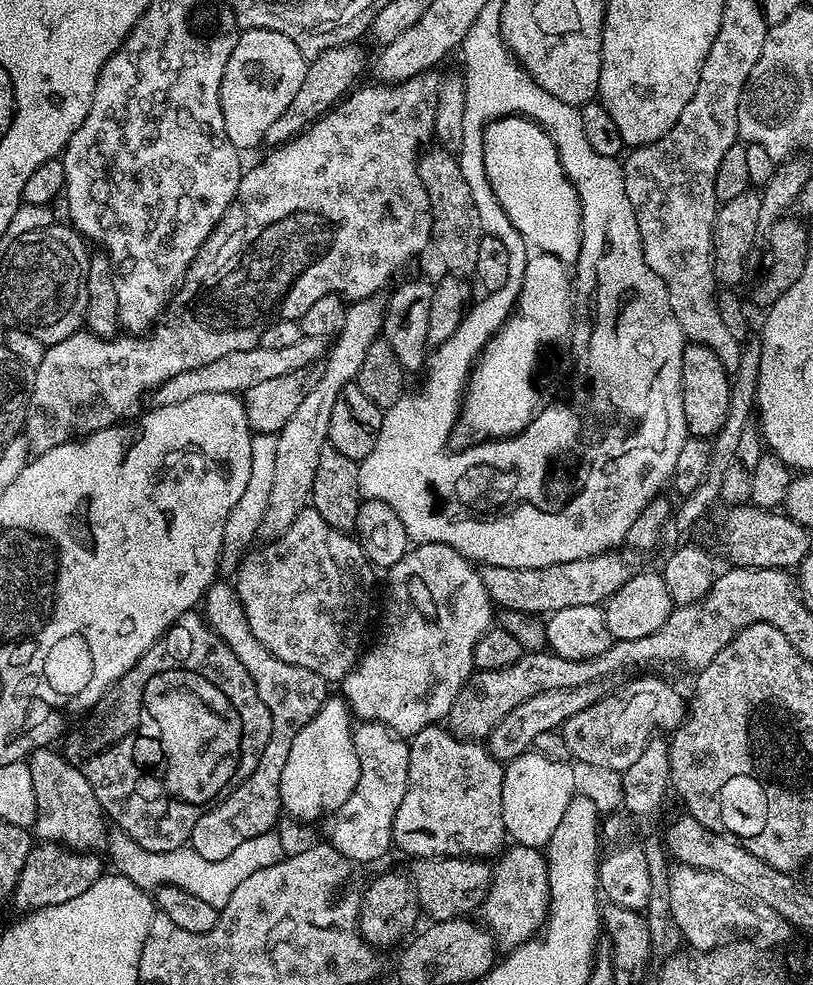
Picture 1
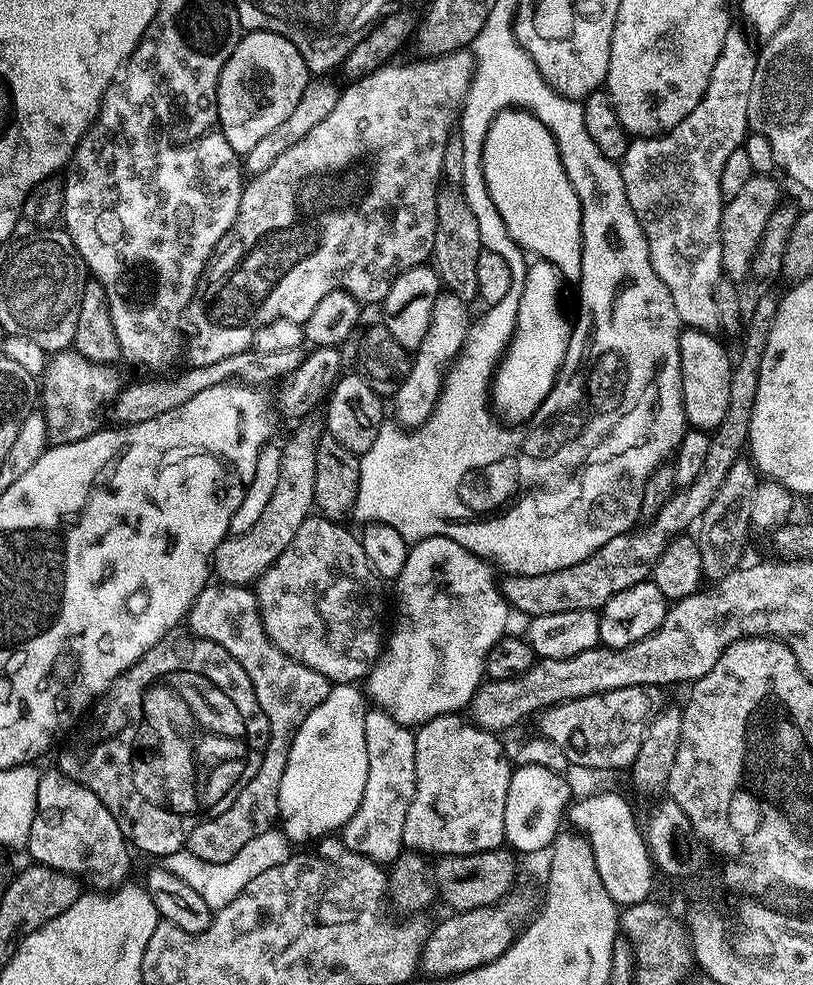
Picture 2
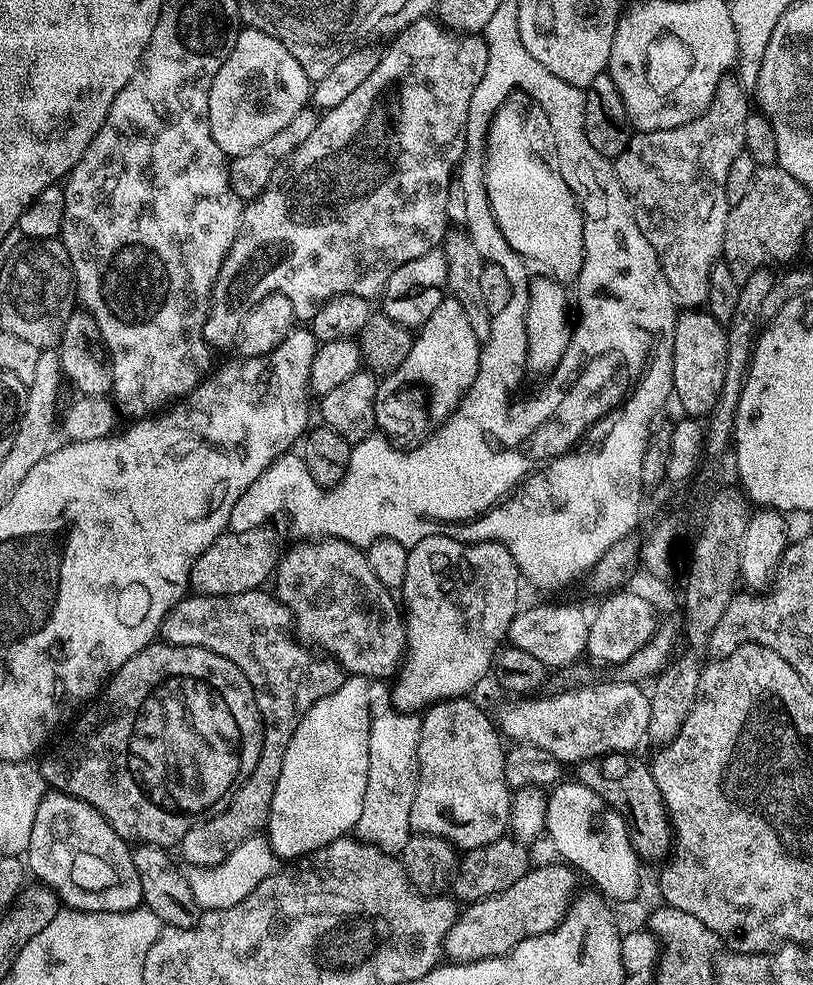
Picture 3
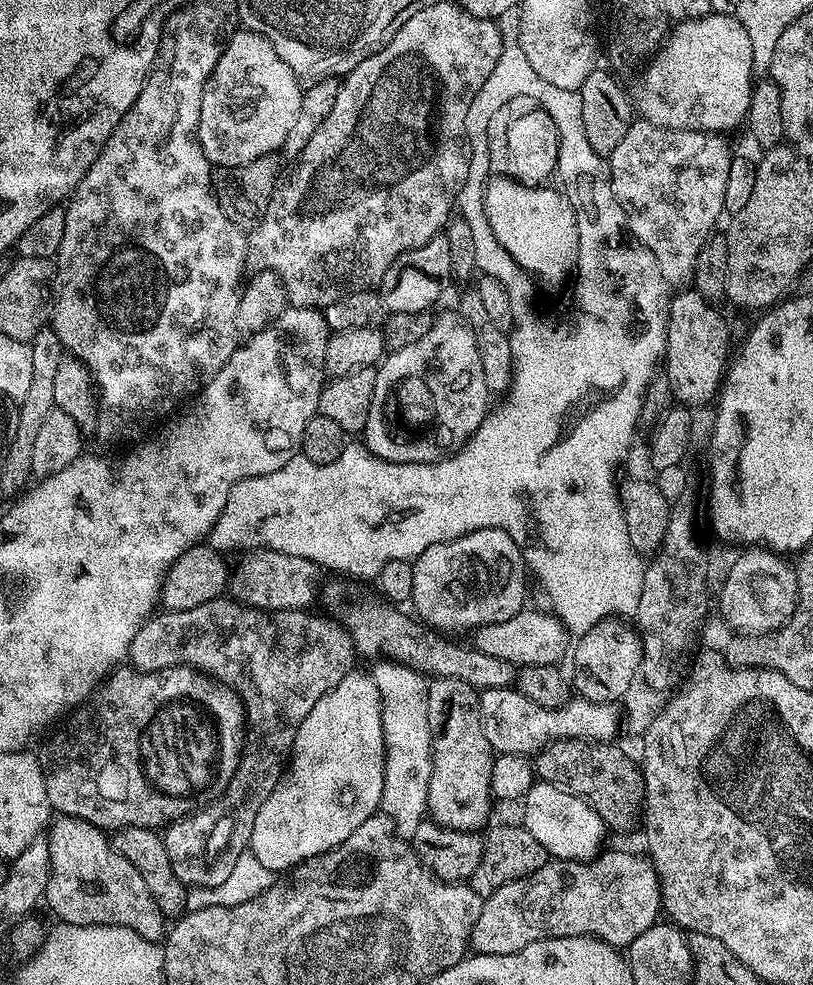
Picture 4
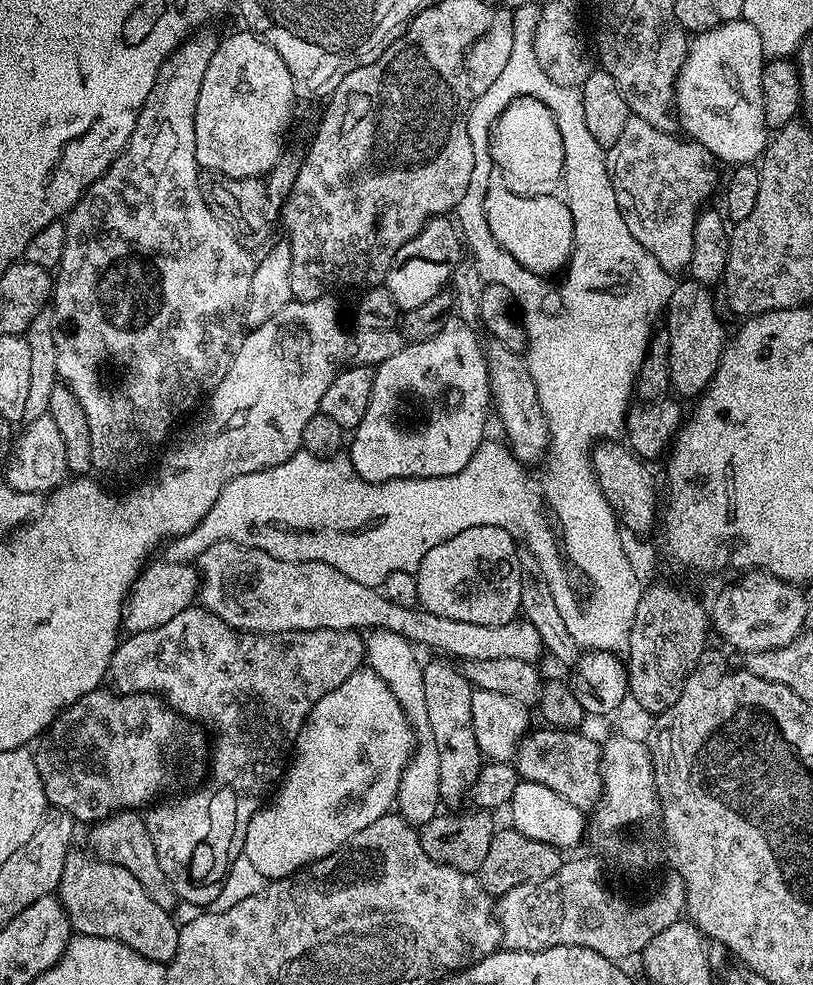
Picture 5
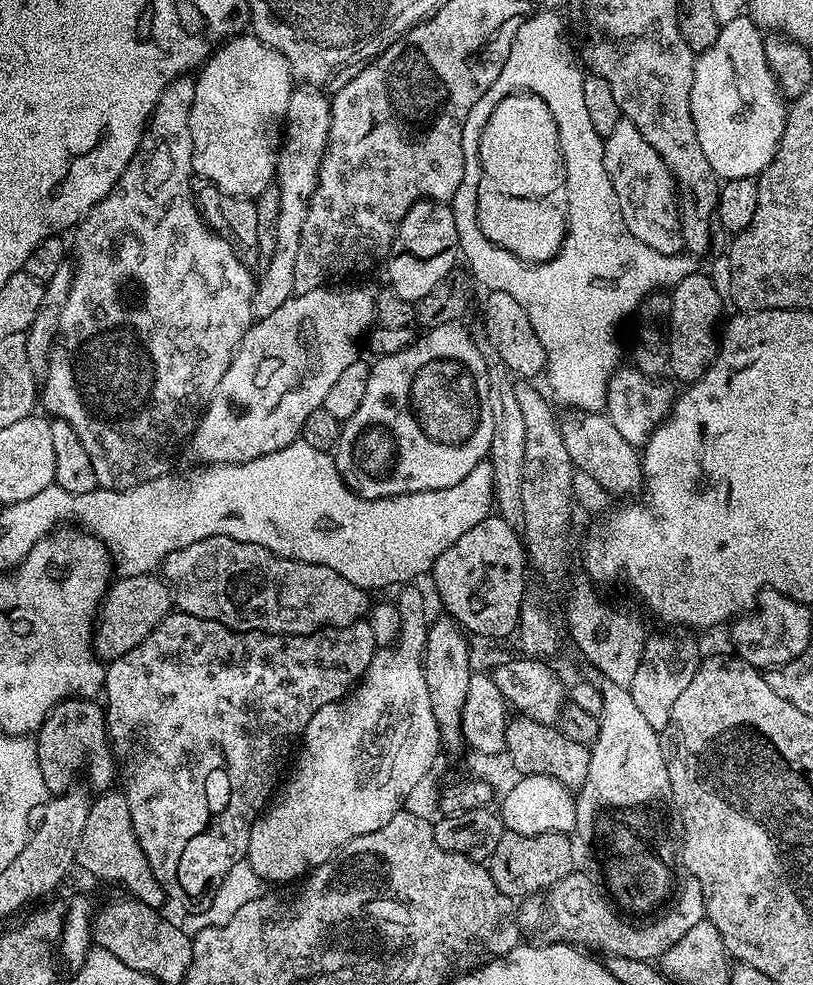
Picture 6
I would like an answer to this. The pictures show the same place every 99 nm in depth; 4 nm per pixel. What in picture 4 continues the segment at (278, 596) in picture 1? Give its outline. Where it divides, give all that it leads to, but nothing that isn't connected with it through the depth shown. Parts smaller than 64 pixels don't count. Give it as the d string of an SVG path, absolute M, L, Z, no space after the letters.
M336 580L333 584L326 585L324 604L329 608L327 611L344 625L350 634L352 645L361 657L369 656L369 661L372 662L383 658L396 664L407 664L409 668L424 673L428 678L458 678L477 690L513 687L517 665L502 658L490 658L490 654L482 654L482 650L475 646L468 645L467 648L464 644L455 644L452 638L441 634L437 629L429 628L415 615L407 616L406 613L399 612L396 609L399 607L385 600L379 591L356 584L360 582L350 583L354 584L343 584Z

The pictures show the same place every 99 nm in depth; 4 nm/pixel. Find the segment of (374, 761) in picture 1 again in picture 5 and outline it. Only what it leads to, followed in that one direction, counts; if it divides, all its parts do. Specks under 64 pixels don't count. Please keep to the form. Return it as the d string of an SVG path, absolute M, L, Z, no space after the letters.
M386 628L369 631L366 636L366 664L375 675L380 676L390 686L398 706L406 714L414 733L414 751L408 757L408 765L398 786L395 811L413 826L430 822L442 808L440 799L440 779L438 778L438 746L430 730L430 718L426 714L426 686L424 685L424 664L416 661L417 649L412 641L402 634L396 634Z

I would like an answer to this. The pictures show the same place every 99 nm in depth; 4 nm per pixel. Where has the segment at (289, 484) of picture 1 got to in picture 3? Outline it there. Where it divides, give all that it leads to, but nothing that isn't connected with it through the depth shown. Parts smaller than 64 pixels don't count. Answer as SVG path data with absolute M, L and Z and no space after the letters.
M271 527L226 531L213 542L207 550L192 564L188 575L191 591L197 596L229 596L243 592L255 592L263 589L275 573L277 563L282 555L276 549L276 536Z

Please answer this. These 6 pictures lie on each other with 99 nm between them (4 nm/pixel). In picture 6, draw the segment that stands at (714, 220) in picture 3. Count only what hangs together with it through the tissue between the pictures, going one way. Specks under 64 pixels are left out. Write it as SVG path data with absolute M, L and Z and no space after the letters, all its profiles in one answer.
M622 118L607 136L604 141L604 165L610 174L614 194L618 194L622 218L630 234L634 234L638 242L646 242L650 250L658 250L658 254L681 255L684 243L676 179L672 176L672 169L660 157L658 150L646 142L634 122Z

